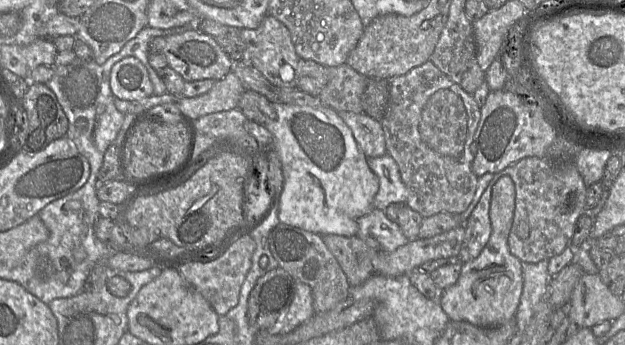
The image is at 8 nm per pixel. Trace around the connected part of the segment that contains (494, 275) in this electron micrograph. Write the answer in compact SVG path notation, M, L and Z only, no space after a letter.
M504 176L498 180L492 190L490 202L490 221L492 233L486 246L478 257L463 263L458 280L441 292L440 305L449 320L466 321L480 327L495 327L514 319L523 291L522 262L512 255L508 248L515 209L515 187L512 179Z

